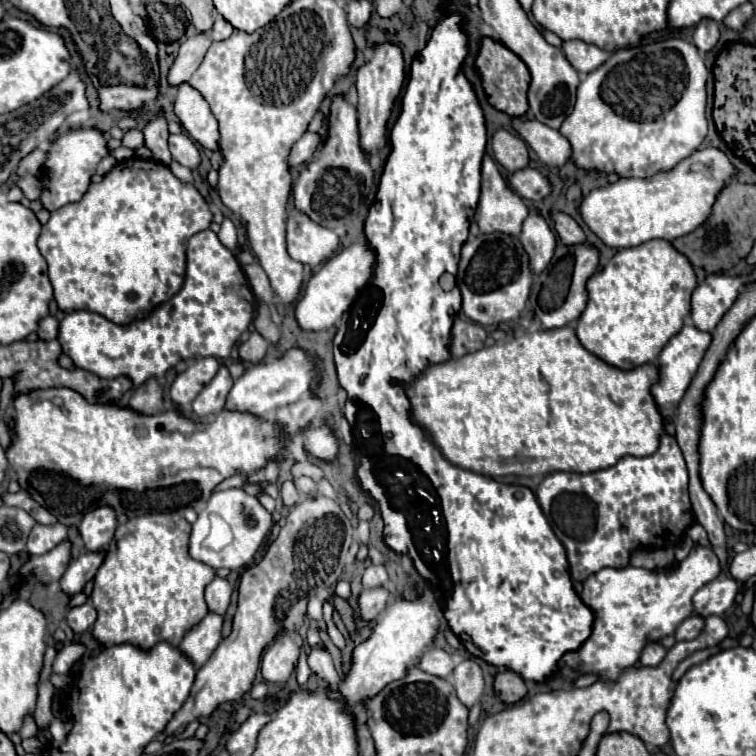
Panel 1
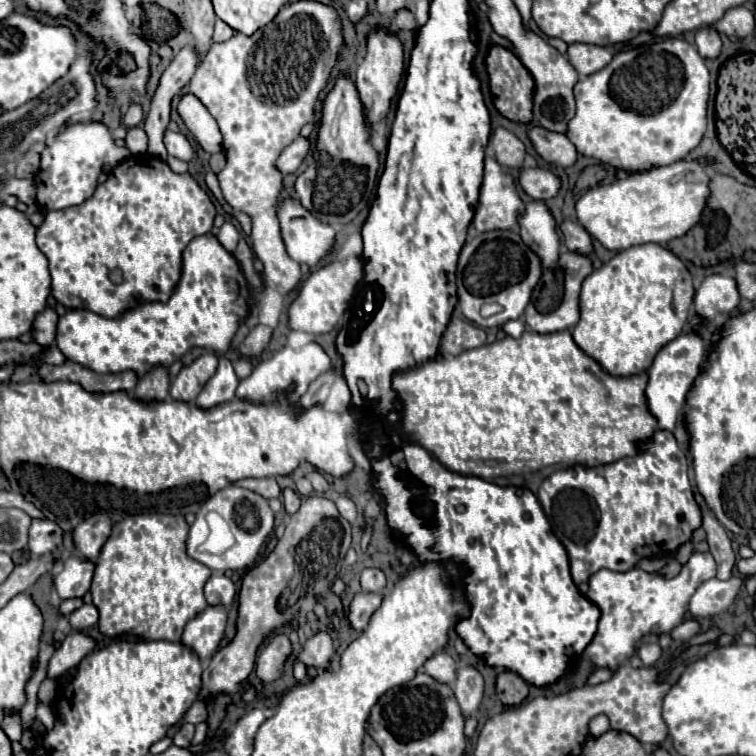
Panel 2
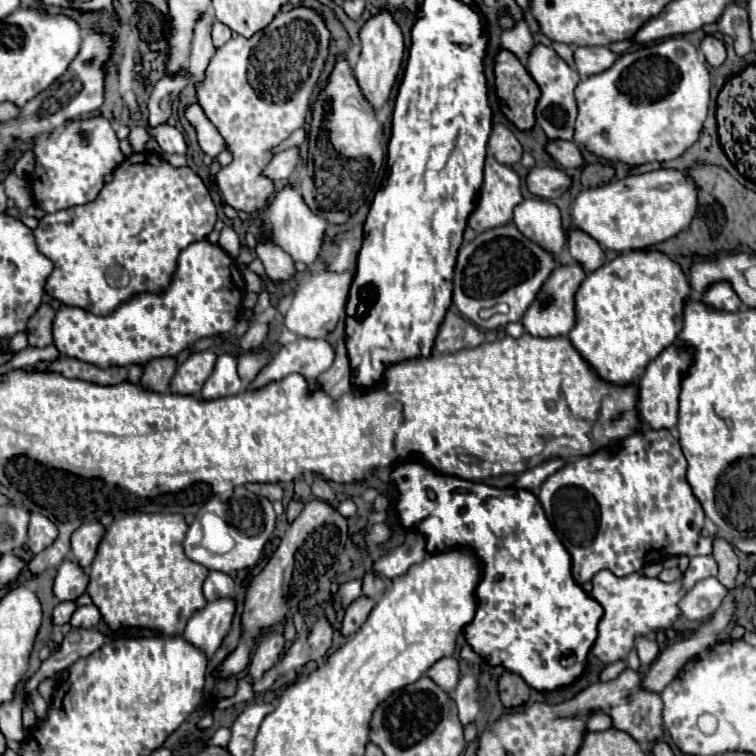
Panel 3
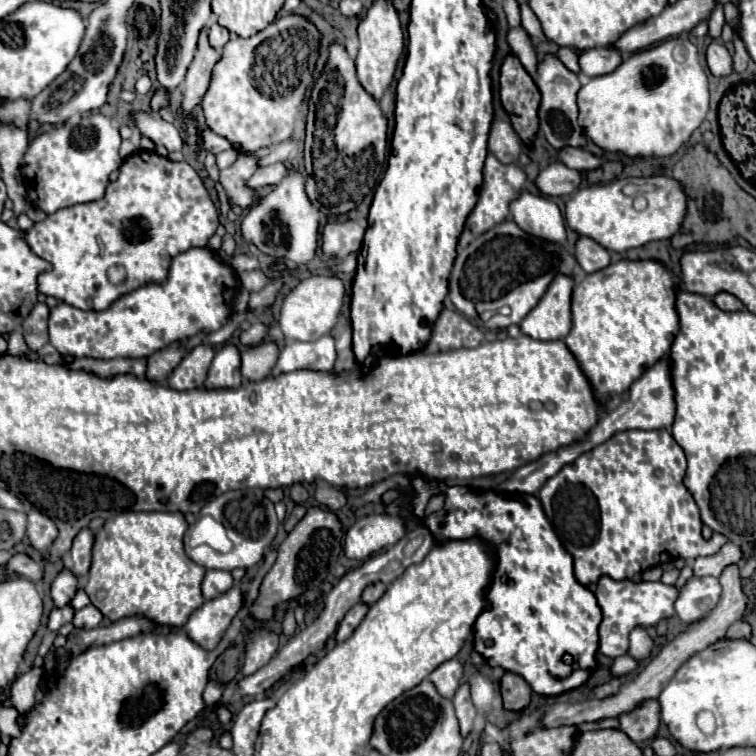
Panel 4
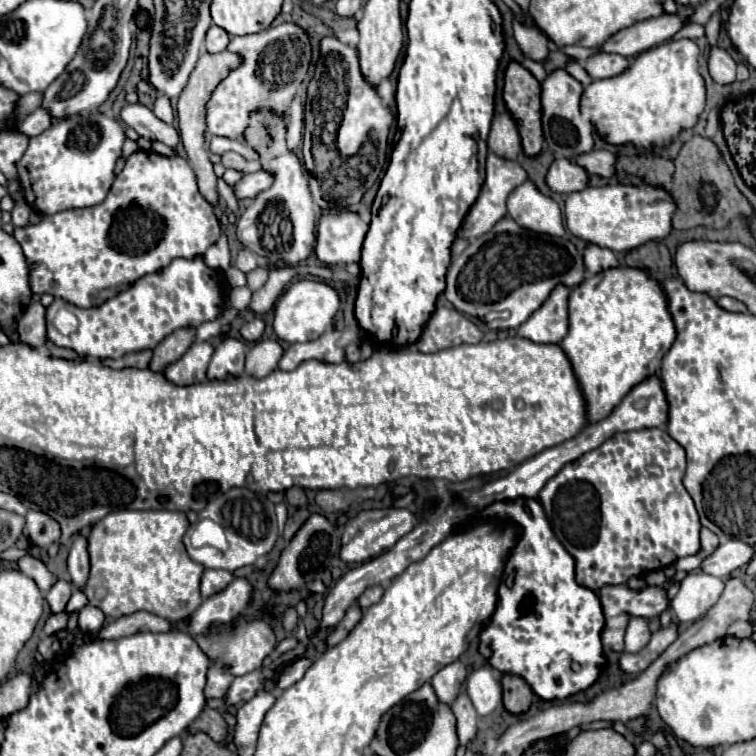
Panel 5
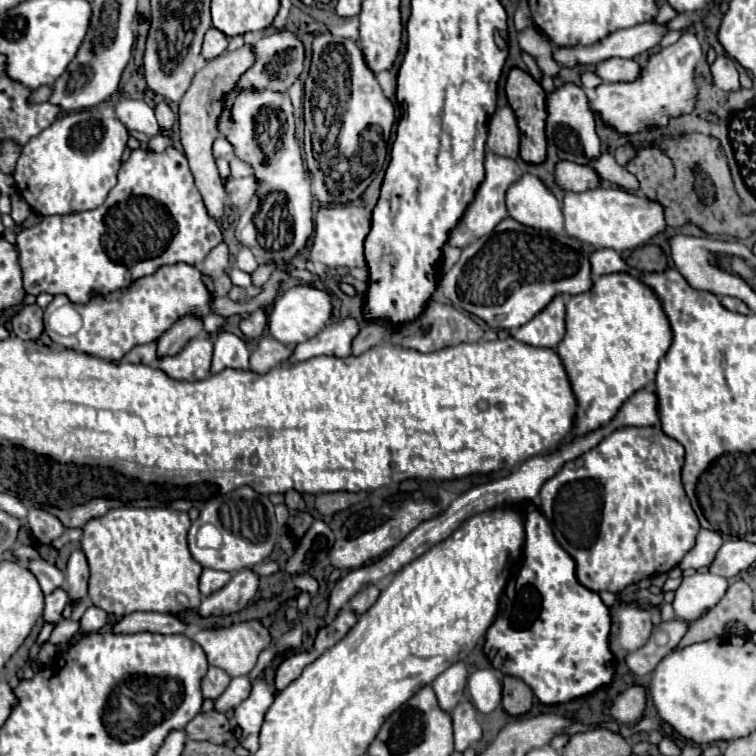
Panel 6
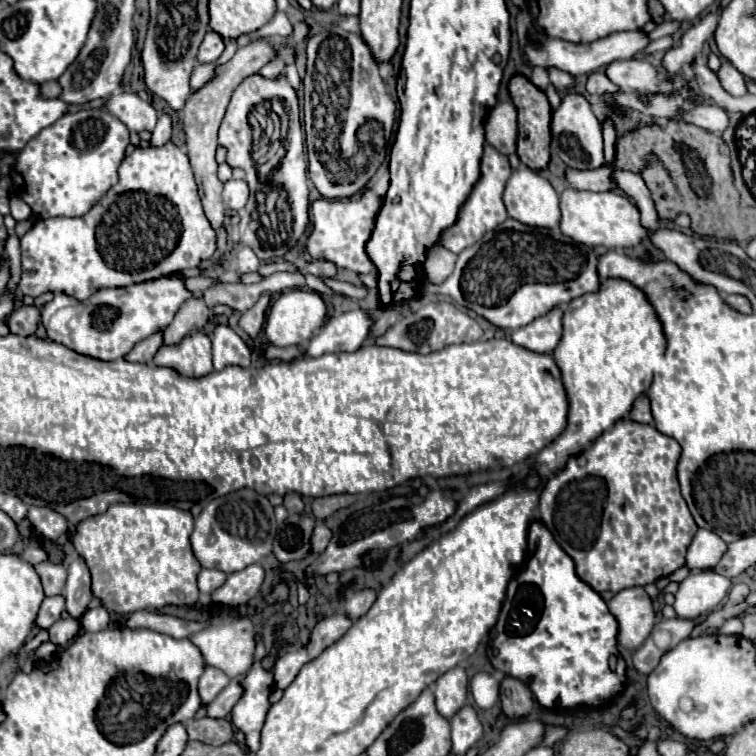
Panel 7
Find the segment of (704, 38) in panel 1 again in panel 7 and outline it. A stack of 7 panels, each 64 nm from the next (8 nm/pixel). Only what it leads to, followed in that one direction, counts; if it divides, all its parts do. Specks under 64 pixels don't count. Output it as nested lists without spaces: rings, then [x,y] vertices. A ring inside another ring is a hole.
[[[724,60],[720,70],[718,70],[718,80],[722,84],[722,88],[732,94],[732,96],[744,96],[746,94],[746,86],[744,86],[744,76],[728,62]]]

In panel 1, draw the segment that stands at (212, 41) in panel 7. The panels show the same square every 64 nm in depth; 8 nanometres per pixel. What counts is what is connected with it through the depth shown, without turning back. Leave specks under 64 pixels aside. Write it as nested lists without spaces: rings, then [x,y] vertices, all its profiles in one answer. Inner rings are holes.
[[[218,16],[212,26],[212,40],[226,40],[232,32],[234,32],[232,24],[228,20],[224,20],[222,16]]]

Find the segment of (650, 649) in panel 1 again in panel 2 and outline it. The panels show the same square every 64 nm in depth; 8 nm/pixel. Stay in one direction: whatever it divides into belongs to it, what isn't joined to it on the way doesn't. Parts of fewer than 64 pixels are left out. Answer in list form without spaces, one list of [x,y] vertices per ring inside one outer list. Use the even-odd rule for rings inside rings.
[[[642,644],[638,648],[638,656],[640,656],[644,666],[654,666],[662,658],[662,648],[658,644]]]

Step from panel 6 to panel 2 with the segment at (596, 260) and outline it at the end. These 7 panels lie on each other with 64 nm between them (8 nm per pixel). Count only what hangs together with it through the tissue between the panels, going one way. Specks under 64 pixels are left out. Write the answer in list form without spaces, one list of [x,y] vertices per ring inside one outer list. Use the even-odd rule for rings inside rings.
[[[564,220],[564,222],[560,224],[560,230],[562,230],[564,244],[568,246],[568,250],[572,250],[572,252],[580,252],[580,254],[588,254],[588,256],[594,252],[590,234],[588,234],[578,222]]]

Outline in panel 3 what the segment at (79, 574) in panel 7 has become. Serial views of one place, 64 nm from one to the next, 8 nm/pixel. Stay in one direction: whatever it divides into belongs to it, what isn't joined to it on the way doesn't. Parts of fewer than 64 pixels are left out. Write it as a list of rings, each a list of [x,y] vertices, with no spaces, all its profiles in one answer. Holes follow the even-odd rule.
[[[98,520],[82,524],[72,534],[72,554],[82,568],[88,568],[92,564],[100,538],[104,538],[104,526]]]

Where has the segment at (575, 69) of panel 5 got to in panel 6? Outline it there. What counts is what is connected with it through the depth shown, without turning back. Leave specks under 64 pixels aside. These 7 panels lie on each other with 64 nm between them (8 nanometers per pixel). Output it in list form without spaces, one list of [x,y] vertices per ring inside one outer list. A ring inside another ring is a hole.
[[[592,70],[582,72],[582,74],[580,74],[580,82],[582,82],[582,88],[586,88],[586,90],[592,90],[592,88],[596,88],[598,84],[602,84],[602,80],[600,80]]]

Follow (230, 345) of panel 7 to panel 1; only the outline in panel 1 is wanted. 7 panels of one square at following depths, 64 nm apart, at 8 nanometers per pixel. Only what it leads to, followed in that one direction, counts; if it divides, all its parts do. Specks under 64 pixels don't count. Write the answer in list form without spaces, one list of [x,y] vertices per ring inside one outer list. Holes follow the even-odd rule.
[[[222,366],[218,370],[218,374],[212,378],[210,384],[204,386],[204,390],[196,396],[196,400],[192,402],[192,410],[198,418],[212,418],[212,414],[216,414],[216,410],[224,408],[226,396],[232,388],[234,380],[228,374],[228,368]]]

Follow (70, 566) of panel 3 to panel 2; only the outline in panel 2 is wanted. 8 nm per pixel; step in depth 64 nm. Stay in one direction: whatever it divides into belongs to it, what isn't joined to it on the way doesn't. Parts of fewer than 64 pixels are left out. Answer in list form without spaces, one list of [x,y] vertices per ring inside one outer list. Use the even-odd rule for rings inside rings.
[[[68,556],[62,562],[62,570],[56,574],[54,584],[62,600],[80,598],[88,592],[94,574],[94,562],[82,556]]]

